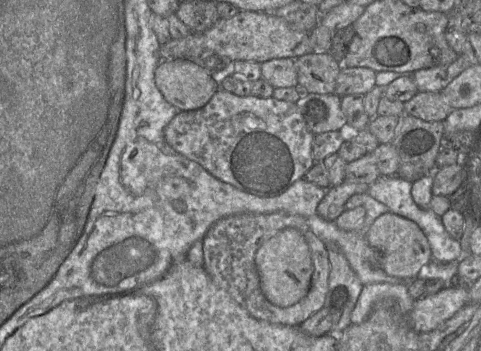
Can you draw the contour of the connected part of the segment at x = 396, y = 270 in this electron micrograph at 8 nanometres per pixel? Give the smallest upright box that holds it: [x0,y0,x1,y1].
[367,212,432,280]

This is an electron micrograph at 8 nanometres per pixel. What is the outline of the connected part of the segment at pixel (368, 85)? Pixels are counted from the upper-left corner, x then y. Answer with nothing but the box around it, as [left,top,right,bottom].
[335,67,376,97]

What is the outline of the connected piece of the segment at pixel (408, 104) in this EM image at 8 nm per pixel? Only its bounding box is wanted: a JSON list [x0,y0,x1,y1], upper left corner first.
[404,92,451,121]

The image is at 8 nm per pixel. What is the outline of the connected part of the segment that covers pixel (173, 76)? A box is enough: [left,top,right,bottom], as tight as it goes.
[154,59,220,111]

